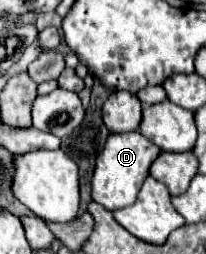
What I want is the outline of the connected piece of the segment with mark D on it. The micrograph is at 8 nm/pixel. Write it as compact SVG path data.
M140 132L110 134L110 140L106 140L102 156L98 156L96 160L92 176L92 200L110 212L134 204L144 180L150 176L152 162L158 158L160 152L162 150L156 144L150 144L150 140L146 140Z

